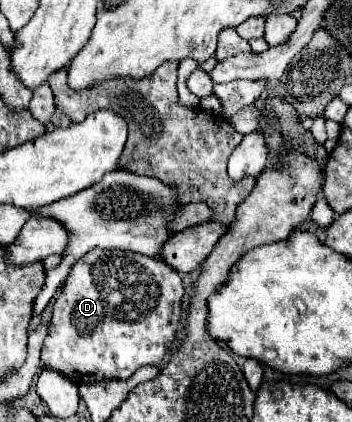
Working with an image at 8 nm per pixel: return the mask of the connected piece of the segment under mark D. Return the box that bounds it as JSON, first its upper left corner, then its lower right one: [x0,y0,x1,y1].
[42,248,182,384]

